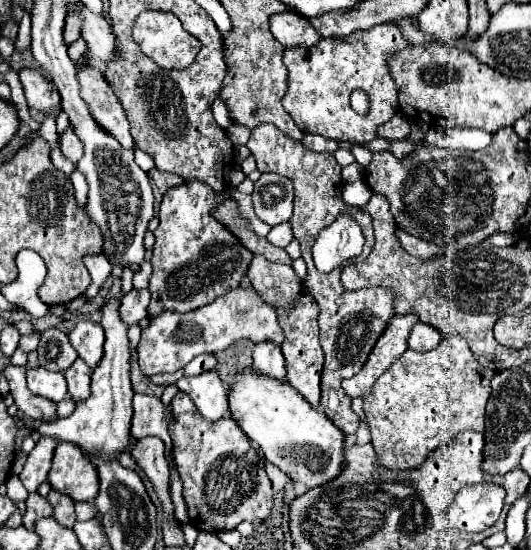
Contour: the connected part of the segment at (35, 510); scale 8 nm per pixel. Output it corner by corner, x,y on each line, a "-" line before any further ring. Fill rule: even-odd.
34,492
34,494
28,496
26,506
28,506
28,510
26,510
24,518
22,518
22,524
24,524
28,530
34,530
34,522
36,522
38,518
48,518
48,516
52,516
52,512
54,512
54,510
50,510
50,504
46,502
46,498
40,496
38,492

